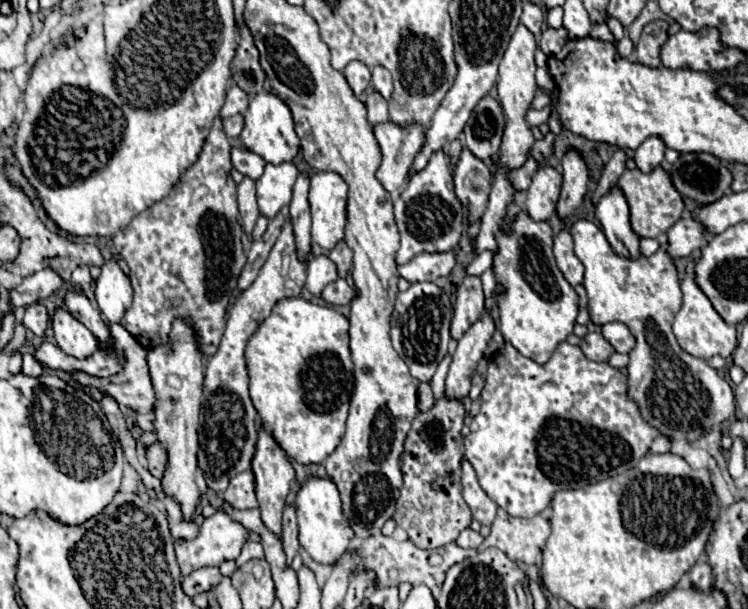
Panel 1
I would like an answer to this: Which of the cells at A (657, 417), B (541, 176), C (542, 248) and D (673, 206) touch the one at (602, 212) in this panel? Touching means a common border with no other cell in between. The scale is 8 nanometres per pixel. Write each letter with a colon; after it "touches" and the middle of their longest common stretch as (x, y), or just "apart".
A: touches (614, 249)
B: apart
C: apart
D: touches (628, 210)

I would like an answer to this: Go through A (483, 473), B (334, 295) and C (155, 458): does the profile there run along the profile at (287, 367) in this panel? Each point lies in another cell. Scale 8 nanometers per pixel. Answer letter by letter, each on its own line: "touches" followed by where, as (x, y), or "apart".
A: apart
B: touches (333, 306)
C: apart

